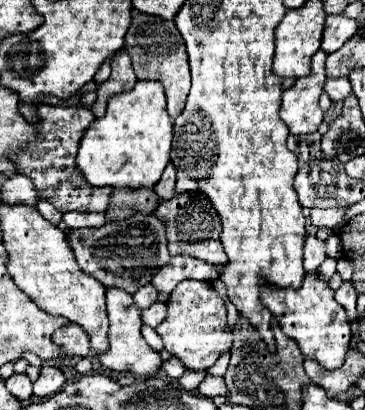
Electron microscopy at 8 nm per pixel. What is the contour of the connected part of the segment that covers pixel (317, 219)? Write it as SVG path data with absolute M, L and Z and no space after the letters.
M314 208L310 214L312 224L316 228L334 228L342 216L344 216L344 208L328 208L328 210Z

